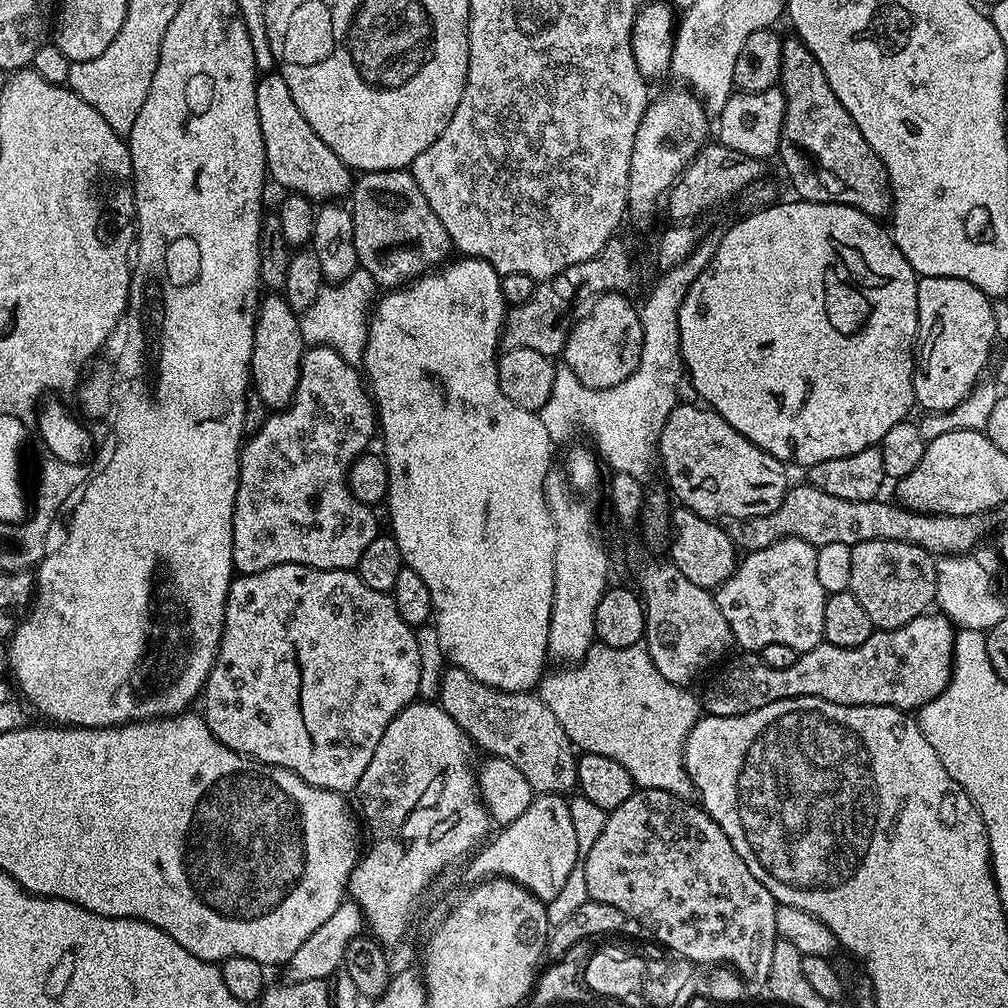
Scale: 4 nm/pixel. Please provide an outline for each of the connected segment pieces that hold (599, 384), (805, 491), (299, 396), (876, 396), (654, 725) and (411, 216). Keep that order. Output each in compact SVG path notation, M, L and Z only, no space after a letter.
M605 292L592 301L586 314L572 325L562 353L563 363L587 388L609 388L626 382L642 358L640 313L622 292Z
M801 482L800 485L789 487L788 492L782 498L778 510L771 514L762 514L749 520L727 521L726 531L731 540L745 553L766 550L779 540L786 538L802 538L802 542L810 542L815 548L827 546L829 542L842 542L843 544L861 544L871 540L897 540L918 546L922 550L935 554L937 557L943 556L963 556L973 551L972 547L983 538L988 532L987 515L978 516L946 516L943 514L929 514L926 512L913 512L911 508L905 508L899 503L891 502L887 504L884 498L867 500L866 502L846 502L846 498L834 498L831 494L825 494L823 490L818 490L814 485Z
M309 347L305 351L303 362L300 364L300 381L292 401L289 402L286 408L273 411L265 425L257 433L243 441L240 450L238 494L232 511L233 569L246 576L279 564L305 564L311 568L325 568L326 570L355 569L356 563L362 558L362 553L366 551L366 546L370 546L370 542L374 542L374 538L378 534L378 528L376 528L376 516L372 513L375 511L369 505L358 502L358 498L354 498L354 494L350 494L347 482L348 467L371 445L368 443L371 442L372 435L375 437L377 432L376 406L357 365L346 362L346 358L342 358L342 354L338 354L333 348Z
M792 198L789 204L777 202L757 207L720 236L714 258L690 286L680 307L680 353L687 379L692 379L692 388L701 396L699 399L726 418L726 422L730 422L738 434L754 442L754 446L789 465L811 466L826 462L826 458L846 458L846 454L858 454L858 450L877 447L880 439L890 431L890 426L898 426L898 422L909 419L908 411L914 408L916 395L912 372L916 368L914 353L918 348L918 277L910 262L902 258L902 250L898 250L893 242L889 229L879 228L876 224L879 223L873 217L845 204L819 204Z
M596 642L575 666L561 668L564 668L561 672L549 671L541 679L538 695L546 702L546 706L550 706L550 710L554 710L554 718L562 722L562 730L566 730L581 753L614 758L614 762L624 767L633 785L639 789L666 790L687 800L695 795L693 782L685 768L684 743L702 715L701 701L692 697L691 689L667 681L654 666L643 643L615 648Z
M395 168L357 175L350 193L350 207L358 262L381 289L410 284L453 255L450 234L446 234L446 226L442 226L438 214L430 210L430 202L426 202L426 194L418 190L411 171Z

